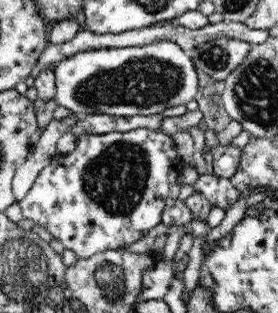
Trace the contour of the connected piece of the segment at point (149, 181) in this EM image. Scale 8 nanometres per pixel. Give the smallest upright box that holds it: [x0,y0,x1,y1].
[18,126,184,258]

